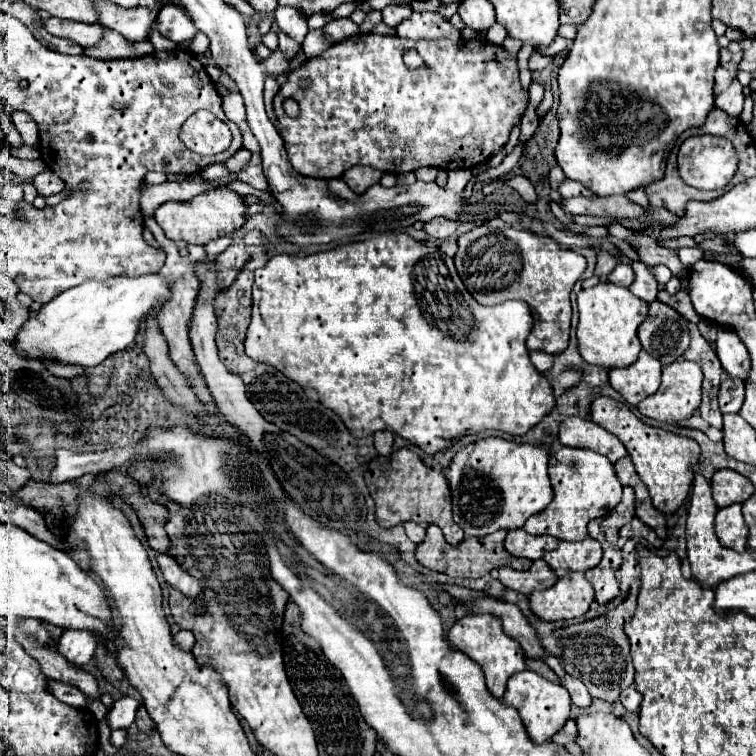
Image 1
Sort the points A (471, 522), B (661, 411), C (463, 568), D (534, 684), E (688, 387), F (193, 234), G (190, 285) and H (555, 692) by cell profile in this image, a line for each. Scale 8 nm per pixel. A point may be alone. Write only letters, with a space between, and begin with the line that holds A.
A
B E
C
D H
F
G

